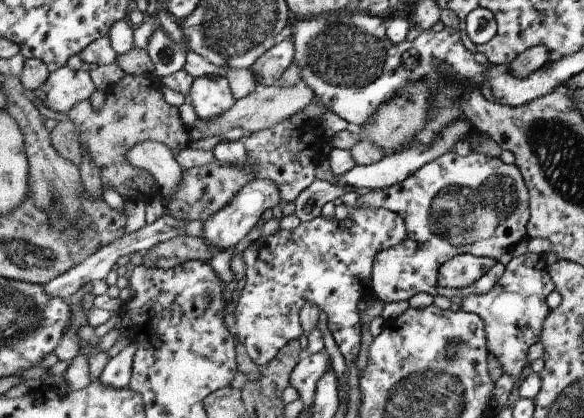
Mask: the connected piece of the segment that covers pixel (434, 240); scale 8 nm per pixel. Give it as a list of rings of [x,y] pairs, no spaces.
[[[450,151],[423,166],[416,174],[400,184],[384,190],[370,190],[360,195],[357,204],[360,207],[390,209],[398,213],[407,226],[406,241],[383,250],[376,255],[373,264],[374,296],[384,303],[410,300],[414,294],[420,294],[420,292],[428,292],[432,296],[444,295],[449,298],[452,296],[465,298],[471,294],[485,295],[495,287],[505,273],[504,267],[491,270],[473,285],[461,290],[440,286],[438,280],[440,267],[457,254],[470,253],[477,257],[490,257],[497,260],[506,252],[514,252],[518,242],[528,237],[527,226],[531,221],[531,193],[520,167],[515,163],[504,164],[498,158],[474,151],[466,156]]]

